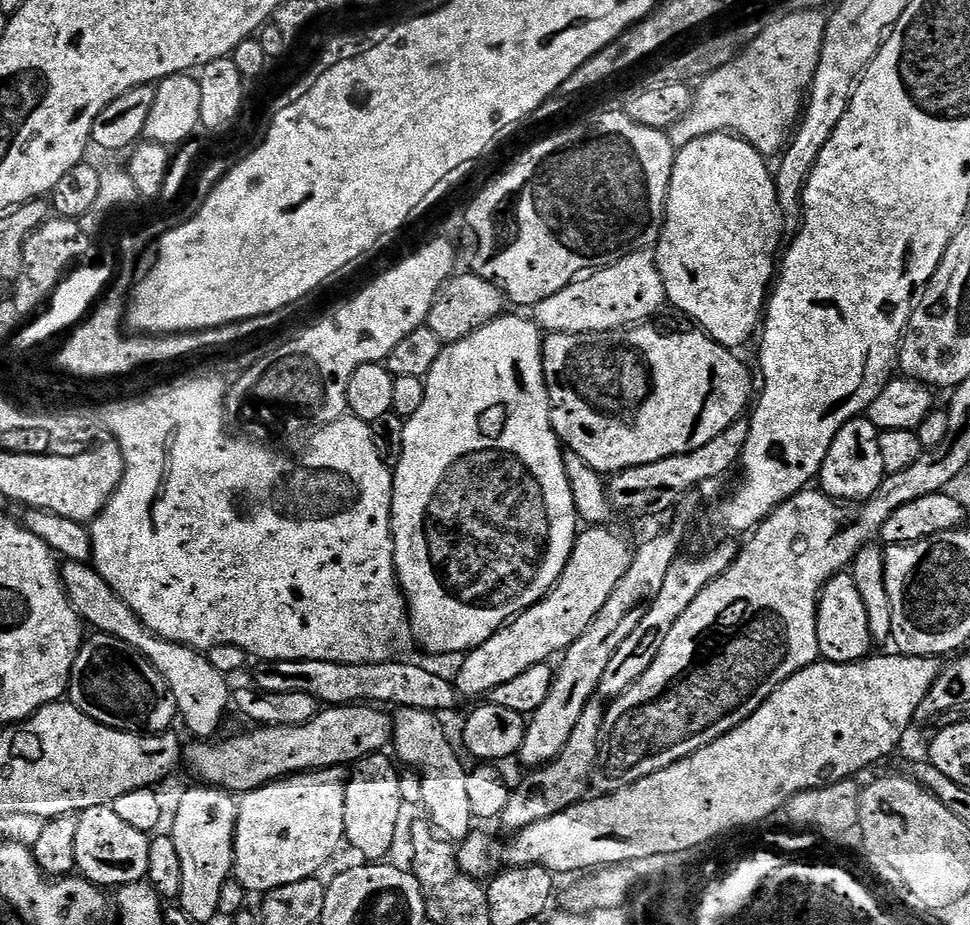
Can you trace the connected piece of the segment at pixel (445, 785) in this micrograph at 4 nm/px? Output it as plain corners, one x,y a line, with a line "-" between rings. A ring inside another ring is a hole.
413,708
399,709
392,722
392,744
394,749
396,748
395,759
401,765
419,773
422,782
422,804
423,807
428,807
426,816
432,827
449,841
459,842
474,830
474,817
470,810
470,797
466,786
469,769
464,768
459,754
452,749
448,732
440,720
443,719
434,712

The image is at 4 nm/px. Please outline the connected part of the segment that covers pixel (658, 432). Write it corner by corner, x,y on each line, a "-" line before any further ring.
683,319
680,320
664,320
661,324
641,322
614,332
583,332
582,334
550,332
544,336
544,377
548,379
548,397
552,399
552,429
556,431
556,437
560,439
561,445
567,451
578,454
579,458
584,459
586,465
592,467
594,471
601,474
615,474
626,471
630,467
658,462
659,459
686,455
687,452
696,451
714,438
718,438
718,434
722,434
735,420
745,415
754,396
754,384
752,388
752,376
748,373
747,366
740,364
739,358
736,357
739,355
733,349
723,348
703,328

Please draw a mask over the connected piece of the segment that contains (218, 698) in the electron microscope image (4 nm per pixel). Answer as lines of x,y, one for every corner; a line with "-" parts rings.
67,561
62,568
62,579
68,600
80,615
81,621
89,629
118,638
126,642
126,646
138,650
138,654
145,656
158,670
158,674
166,678
174,694
176,711
182,724
184,720
185,726
196,738
215,737
212,735
219,730
228,708
230,710
230,687
228,688
229,681
226,677
214,670
214,666
210,666
207,655
203,651
187,648
184,644
170,642
150,631
138,618
138,614
134,614
134,610
130,610
130,606
126,606
122,598
118,598
118,594
106,582
106,578
102,578
102,574
98,574
91,563

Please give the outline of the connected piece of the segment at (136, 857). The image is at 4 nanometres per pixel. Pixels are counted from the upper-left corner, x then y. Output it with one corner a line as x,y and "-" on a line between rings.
103,804
79,813
78,838
74,840
74,854
79,875
99,884
105,890
116,890
125,884
141,883
150,866
150,836
134,830
124,819
114,814
111,806

